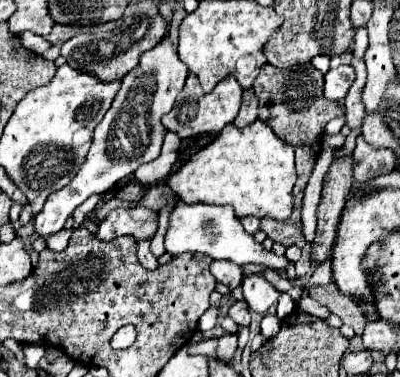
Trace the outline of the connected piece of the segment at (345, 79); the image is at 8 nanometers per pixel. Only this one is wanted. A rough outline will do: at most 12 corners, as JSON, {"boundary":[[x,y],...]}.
{"boundary":[[351,65],[329,69],[325,97],[345,99],[355,71]]}

